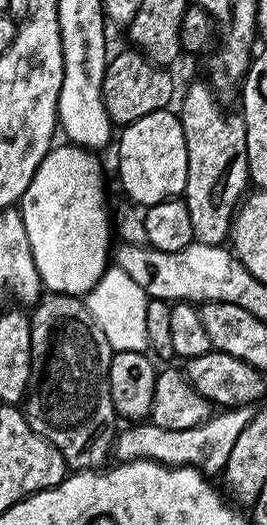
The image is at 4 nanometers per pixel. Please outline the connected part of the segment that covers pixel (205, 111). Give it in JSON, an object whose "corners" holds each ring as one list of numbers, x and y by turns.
{"corners":[[209,82,206,83,192,84,182,99,180,118,184,129,184,145,188,149,184,198,192,220,194,242,220,247,229,240,234,213,248,191,248,145,241,114,229,115,218,104,214,96,215,88]]}

